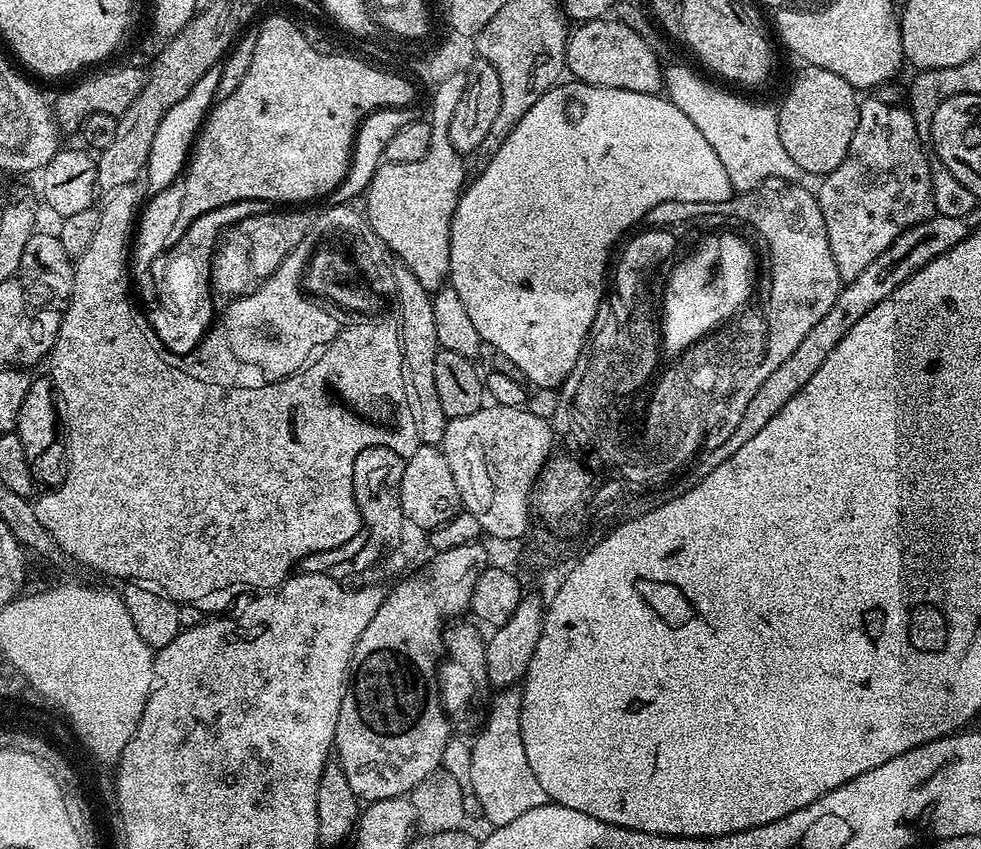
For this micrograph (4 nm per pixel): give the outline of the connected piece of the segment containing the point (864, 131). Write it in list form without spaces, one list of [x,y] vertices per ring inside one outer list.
[[[864,100],[860,105],[858,126],[854,138],[850,138],[850,150],[842,158],[842,166],[819,181],[818,199],[822,218],[826,222],[826,234],[830,238],[830,250],[834,254],[834,266],[838,266],[841,281],[851,282],[881,256],[888,247],[916,224],[937,215],[932,193],[932,166],[929,153],[920,145],[922,134],[916,128],[911,111],[907,107],[887,104],[884,100]]]

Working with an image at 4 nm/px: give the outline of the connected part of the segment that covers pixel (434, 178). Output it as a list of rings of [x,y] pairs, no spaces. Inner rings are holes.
[[[461,71],[450,75],[435,85],[436,93],[433,94],[432,100],[436,105],[432,108],[433,117],[431,116],[431,119],[433,121],[440,120],[440,125],[437,123],[432,129],[430,150],[426,154],[426,158],[405,164],[381,163],[366,189],[366,197],[368,196],[366,215],[374,234],[378,234],[378,238],[388,248],[389,253],[399,263],[405,264],[410,270],[410,274],[414,274],[414,278],[418,278],[418,282],[422,282],[422,286],[426,286],[426,290],[433,294],[445,287],[450,280],[448,271],[450,270],[452,215],[456,209],[456,203],[460,201],[460,194],[466,187],[466,179],[464,180],[465,157],[458,150],[454,150],[454,146],[450,142],[448,125],[444,122],[452,117],[452,105],[458,102],[458,98],[462,98],[464,87],[467,84],[468,77]]]

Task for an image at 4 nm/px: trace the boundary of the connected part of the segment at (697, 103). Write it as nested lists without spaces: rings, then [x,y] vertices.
[[[672,64],[663,69],[663,91],[698,131],[702,138],[714,146],[714,154],[722,162],[726,170],[726,178],[730,178],[733,189],[737,193],[753,192],[761,184],[774,180],[796,182],[802,173],[798,162],[786,154],[782,147],[782,138],[778,138],[778,122],[773,109],[763,108],[760,104],[751,104],[732,92],[723,92],[715,88],[708,80],[703,80],[696,72],[691,72],[684,64]]]

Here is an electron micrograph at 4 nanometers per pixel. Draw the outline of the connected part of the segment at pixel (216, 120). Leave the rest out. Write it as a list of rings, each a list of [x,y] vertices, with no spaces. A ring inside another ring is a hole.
[[[284,16],[265,18],[244,77],[225,100],[217,99],[208,109],[184,171],[170,187],[155,193],[143,205],[134,233],[134,259],[130,264],[134,288],[140,291],[141,301],[152,296],[152,265],[178,243],[184,231],[202,214],[243,200],[263,200],[272,206],[296,206],[301,202],[319,201],[316,199],[327,192],[328,195],[335,193],[352,163],[356,134],[364,116],[379,104],[408,100],[409,81],[403,75],[365,63],[355,60],[352,54],[330,58],[306,42],[299,23]]]

